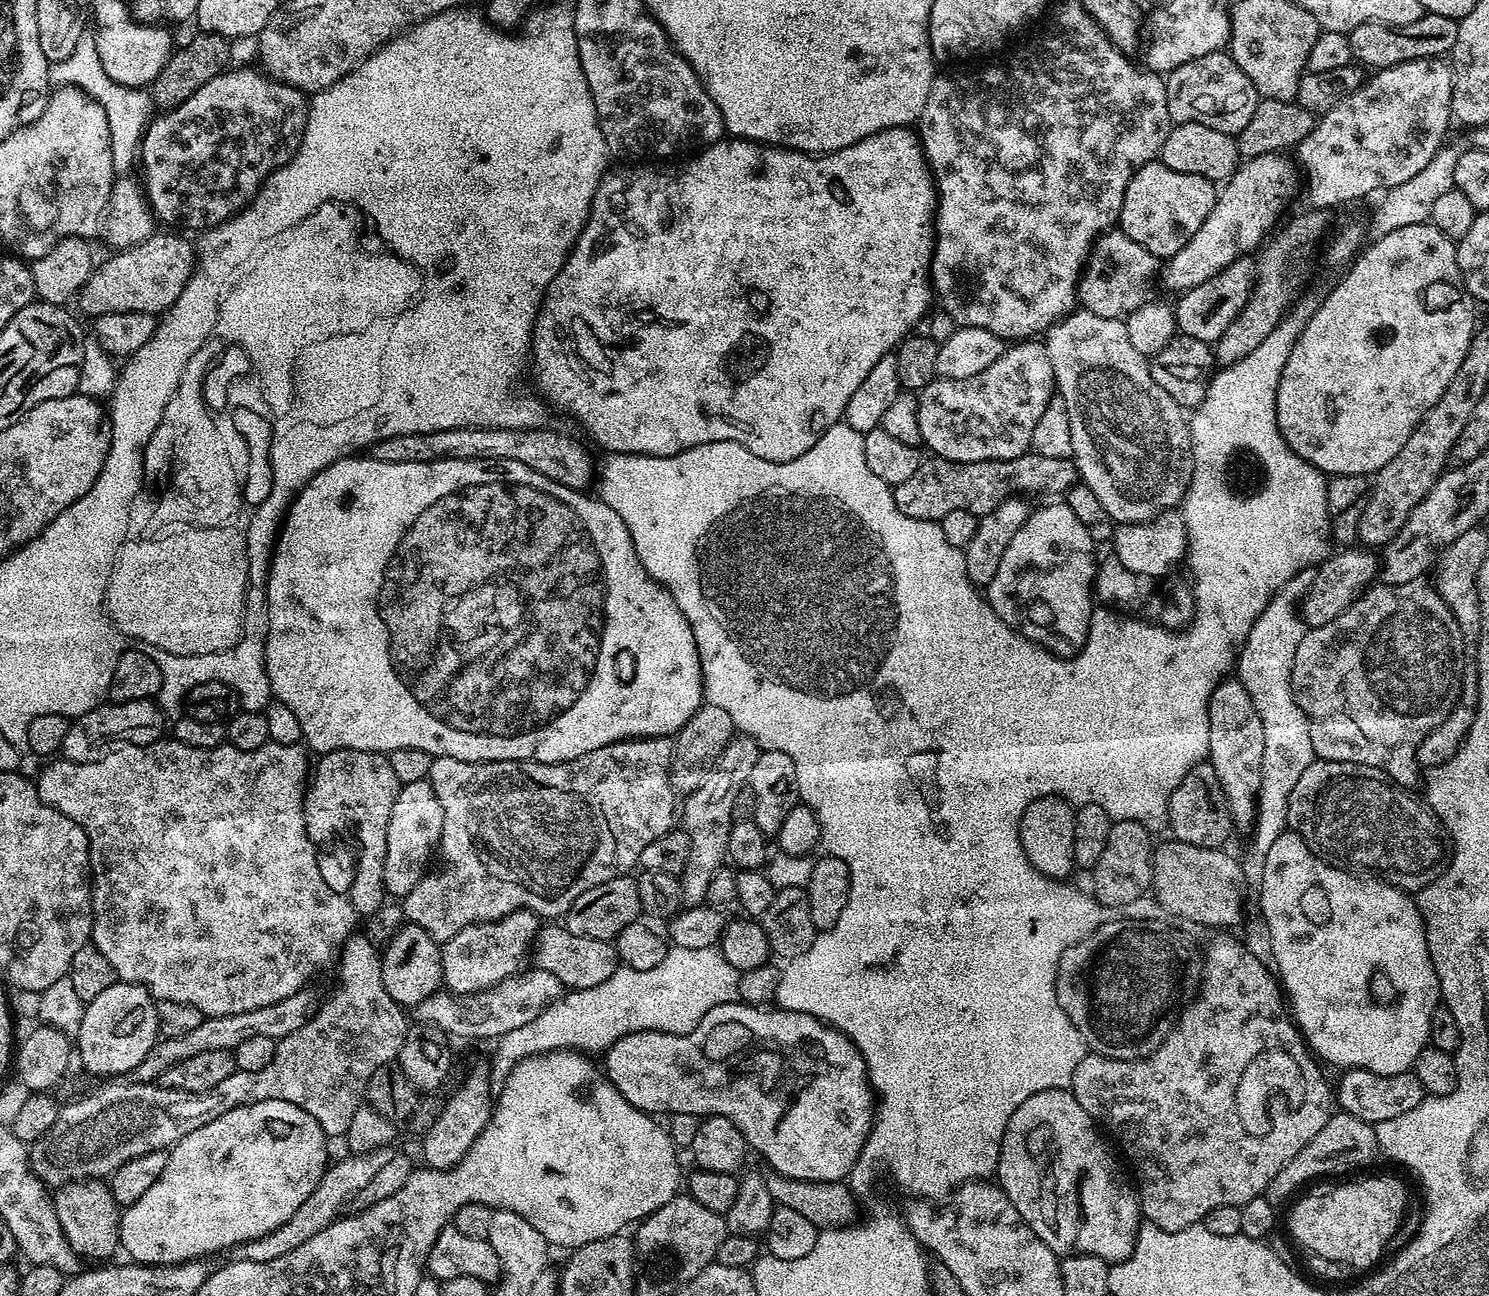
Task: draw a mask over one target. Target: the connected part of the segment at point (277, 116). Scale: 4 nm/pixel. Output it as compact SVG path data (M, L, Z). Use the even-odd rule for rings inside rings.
M259 67L234 68L210 78L202 90L194 90L194 94L176 108L151 117L144 129L138 155L139 167L144 167L142 191L145 197L150 190L164 190L170 186L178 176L180 162L188 160L188 156L220 154L226 160L236 160L232 162L236 168L246 170L248 162L256 162L262 154L262 144L268 142L268 132L248 132L258 130L258 126L272 126L276 134L280 132L280 138L288 136L288 157L293 160L296 156L308 121L309 97L301 88L284 84Z

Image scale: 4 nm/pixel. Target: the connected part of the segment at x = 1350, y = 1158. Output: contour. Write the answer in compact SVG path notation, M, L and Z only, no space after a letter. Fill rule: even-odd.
M1337 1111L1328 1119L1326 1126L1322 1126L1322 1130L1318 1130L1318 1134L1314 1134L1314 1138L1310 1138L1310 1142L1306 1142L1306 1146L1302 1146L1294 1158L1290 1158L1290 1162L1286 1162L1278 1174L1274 1174L1268 1184L1267 1198L1271 1204L1283 1205L1283 1200L1291 1201L1305 1186L1321 1178L1340 1178L1355 1173L1352 1172L1355 1168L1366 1167L1375 1156L1378 1156L1375 1127L1362 1118L1351 1116L1349 1112Z

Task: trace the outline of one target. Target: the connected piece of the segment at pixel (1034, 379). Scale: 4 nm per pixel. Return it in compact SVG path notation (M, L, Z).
M1028 338L1005 347L1004 353L995 362L990 362L982 374L974 374L961 380L931 380L918 392L918 428L923 447L929 448L933 457L954 462L986 462L1009 460L1025 455L1031 449L1034 426L1042 418L1042 410L1056 389L1055 372L1050 354L1039 339Z

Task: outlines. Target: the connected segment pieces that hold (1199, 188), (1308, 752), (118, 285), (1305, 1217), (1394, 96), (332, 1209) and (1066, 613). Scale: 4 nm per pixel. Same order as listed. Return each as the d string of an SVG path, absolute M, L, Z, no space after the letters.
M1159 162L1147 164L1136 171L1134 178L1130 178L1130 186L1126 186L1118 228L1150 254L1169 258L1198 233L1214 209L1217 195L1217 185L1198 174L1182 174Z
M1303 568L1277 589L1268 605L1256 615L1254 626L1250 626L1250 634L1238 652L1238 679L1246 686L1250 702L1254 702L1258 718L1262 718L1262 734L1266 734L1266 742L1262 746L1260 794L1256 798L1256 822L1250 829L1252 845L1248 853L1242 856L1244 879L1252 890L1260 887L1264 859L1270 846L1274 846L1274 842L1288 828L1290 790L1294 790L1298 778L1302 778L1302 770L1306 770L1314 759L1308 719L1298 706L1296 693L1292 691L1292 667L1298 642L1302 642L1306 631L1298 602L1304 599L1315 577L1312 568Z
M155 232L150 238L143 240L140 244L136 244L132 248L121 249L112 254L112 257L101 265L99 263L93 269L90 278L86 282L86 286L83 287L79 296L77 296L77 306L79 305L84 313L90 315L90 318L120 312L162 314L177 301L179 294L185 288L186 282L192 276L197 263L195 245L182 237L185 235L173 233L162 234L162 232Z
M1364 1176L1361 1180L1352 1179L1356 1178L1320 1182L1309 1187L1291 1205L1293 1208L1288 1216L1288 1228L1308 1254L1330 1258L1356 1270L1381 1263L1380 1255L1387 1250L1388 1243L1395 1238L1396 1231L1404 1220L1408 1192L1396 1176Z
M1430 56L1373 71L1361 88L1323 113L1295 145L1295 159L1302 169L1303 179L1308 179L1308 204L1313 209L1334 210L1339 204L1360 200L1371 192L1403 189L1403 184L1410 183L1431 166L1448 132L1448 123L1453 120L1452 65L1447 59Z
M389 1146L375 1148L366 1154L349 1154L329 1163L318 1186L314 1186L314 1194L310 1194L310 1198L306 1198L306 1202L302 1202L302 1206L294 1210L294 1218L290 1218L290 1222L282 1222L278 1230L270 1234L262 1234L262 1238L254 1238L245 1244L236 1245L231 1249L231 1259L242 1262L274 1262L274 1258L282 1258L282 1254L290 1254L295 1247L302 1246L304 1242L308 1242L318 1234L319 1230L329 1228L341 1215L340 1207L347 1200L349 1203L362 1190L362 1186L366 1186L366 1182L370 1182L370 1178L374 1178L374 1174L378 1174L378 1170L382 1170L382 1166L386 1166L386 1162L390 1162L390 1158L397 1155L397 1149Z
M1066 502L1048 504L1033 511L1026 522L1010 538L1006 550L1000 555L998 570L986 585L988 604L1002 622L1027 636L1037 644L1047 646L1057 654L1072 654L1083 648L1088 636L1088 624L1094 611L1094 585L1098 565L1097 541L1086 534L1086 526L1078 522L1074 510Z

